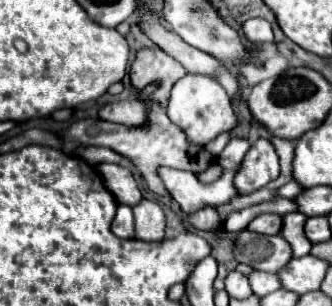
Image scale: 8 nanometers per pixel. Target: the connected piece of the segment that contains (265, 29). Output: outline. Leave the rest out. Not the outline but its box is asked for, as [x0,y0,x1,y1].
[243,18,273,44]

